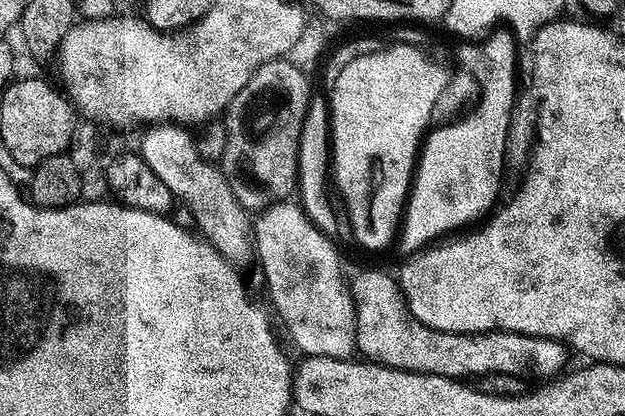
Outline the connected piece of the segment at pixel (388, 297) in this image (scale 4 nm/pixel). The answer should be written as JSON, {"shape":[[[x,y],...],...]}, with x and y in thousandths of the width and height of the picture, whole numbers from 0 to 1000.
{"shape":[[[584,647],[562,666],[562,702],[571,760],[570,846],[598,877],[726,911],[768,911],[781,897],[885,911],[904,877],[906,832],[880,810],[806,796],[717,800],[683,786],[658,757],[637,668],[610,647]]]}

